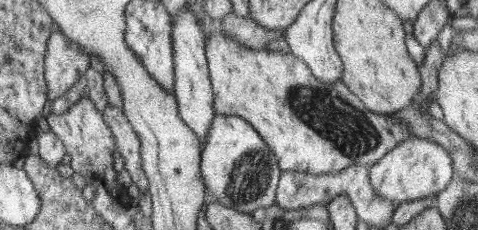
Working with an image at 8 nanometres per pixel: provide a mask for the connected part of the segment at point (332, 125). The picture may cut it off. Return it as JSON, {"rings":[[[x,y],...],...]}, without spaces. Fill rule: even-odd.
{"rings":[[[221,30],[209,34],[205,49],[214,82],[215,111],[250,121],[276,155],[282,173],[297,170],[317,175],[339,173],[354,165],[370,168],[403,139],[413,136],[405,121],[371,111],[342,81],[332,84],[319,81],[309,66],[293,53],[273,51],[268,47],[261,50],[245,48]]]}

